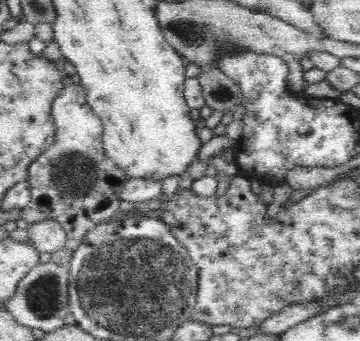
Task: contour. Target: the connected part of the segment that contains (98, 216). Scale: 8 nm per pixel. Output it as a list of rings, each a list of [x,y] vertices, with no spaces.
[[[80,84],[66,85],[58,98],[52,101],[51,107],[56,125],[55,143],[29,167],[27,180],[30,183],[31,203],[27,207],[40,210],[49,219],[58,222],[67,233],[67,241],[73,245],[82,242],[88,232],[110,221],[118,213],[121,203],[119,193],[130,177],[106,156],[101,120],[88,106],[86,91]]]

